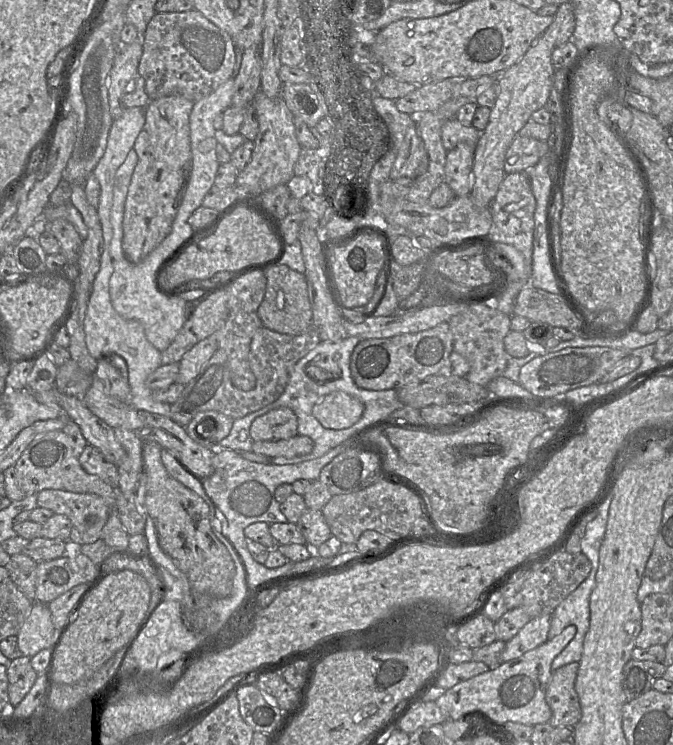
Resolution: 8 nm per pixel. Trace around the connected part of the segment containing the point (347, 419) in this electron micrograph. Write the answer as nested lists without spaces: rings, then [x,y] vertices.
[[[335,391],[319,400],[312,414],[325,429],[350,428],[362,417],[365,406],[362,401],[345,392]]]

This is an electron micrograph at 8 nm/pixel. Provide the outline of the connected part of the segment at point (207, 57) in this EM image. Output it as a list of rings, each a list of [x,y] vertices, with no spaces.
[[[196,9],[156,13],[144,33],[138,73],[145,80],[150,101],[180,94],[197,102],[233,76],[235,61],[235,45],[231,37]]]

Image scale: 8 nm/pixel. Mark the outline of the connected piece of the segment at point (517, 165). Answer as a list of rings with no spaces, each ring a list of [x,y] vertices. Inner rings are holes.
[[[517,135],[506,152],[505,173],[520,172],[534,166],[548,151],[547,141]]]

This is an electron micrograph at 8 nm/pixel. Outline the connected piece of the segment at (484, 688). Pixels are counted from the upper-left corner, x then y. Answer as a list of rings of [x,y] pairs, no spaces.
[[[574,625],[567,626],[553,639],[524,653],[521,657],[500,664],[496,669],[489,670],[468,680],[459,682],[445,691],[435,702],[445,716],[446,720],[458,720],[469,714],[484,716],[491,725],[503,725],[506,722],[517,722],[535,726],[549,722],[552,711],[545,699],[545,691],[552,676],[551,664],[554,658],[560,654],[576,635]]]

